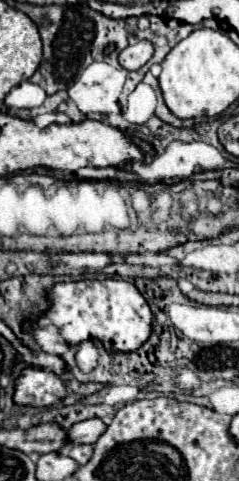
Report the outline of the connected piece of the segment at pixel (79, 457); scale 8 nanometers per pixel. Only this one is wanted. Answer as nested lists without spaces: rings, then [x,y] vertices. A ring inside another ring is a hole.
[[[72,445],[72,447],[66,451],[66,455],[72,457],[72,459],[76,459],[80,465],[86,465],[86,463],[90,461],[92,453],[94,453],[92,445]]]

